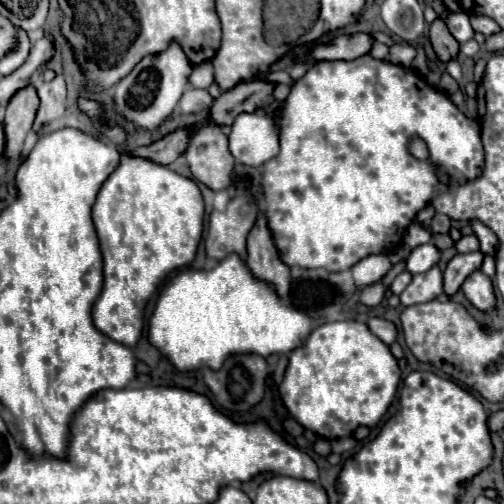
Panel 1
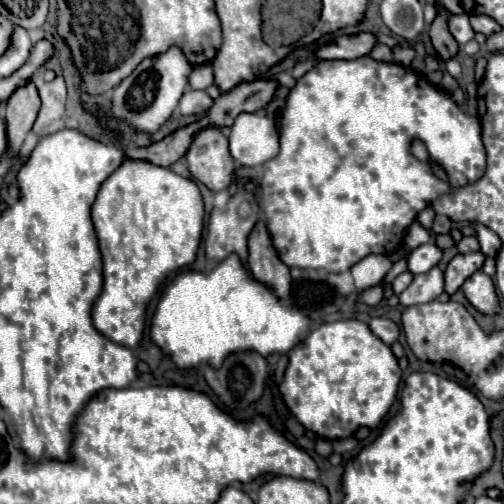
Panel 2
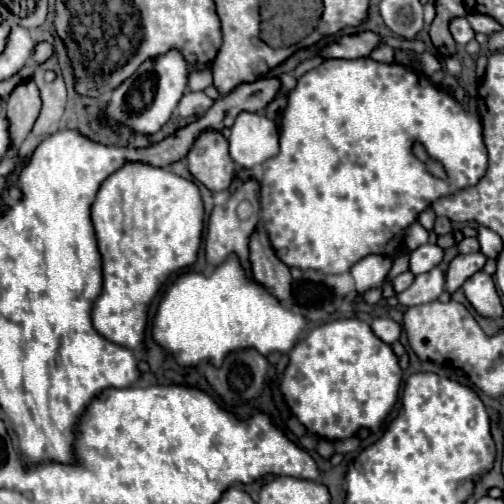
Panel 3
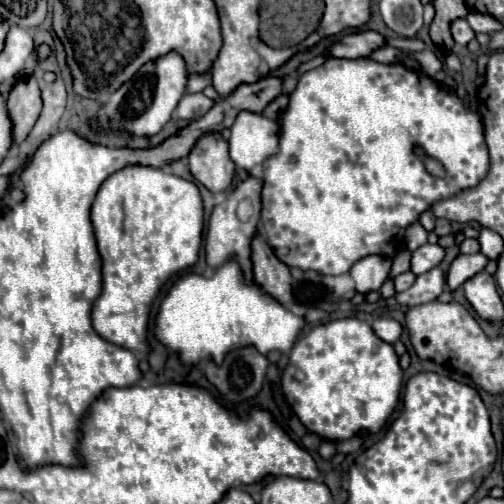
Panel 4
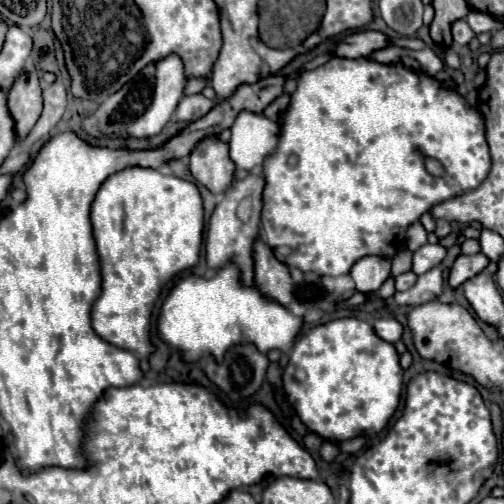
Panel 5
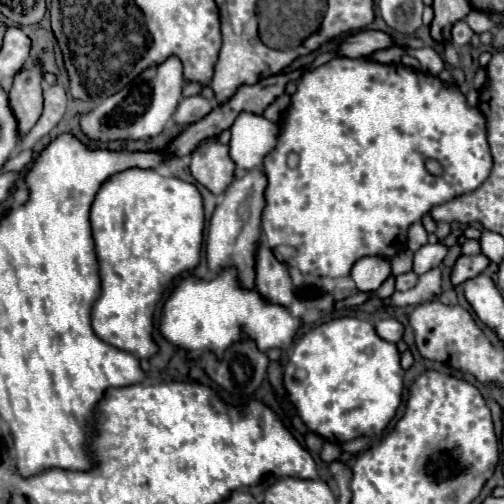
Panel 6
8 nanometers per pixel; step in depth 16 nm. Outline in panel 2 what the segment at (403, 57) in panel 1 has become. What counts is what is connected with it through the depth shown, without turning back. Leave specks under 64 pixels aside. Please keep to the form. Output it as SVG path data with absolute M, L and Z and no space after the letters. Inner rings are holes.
M394 48L394 62L402 64L402 66L410 66L414 56L416 56L416 52L412 48Z

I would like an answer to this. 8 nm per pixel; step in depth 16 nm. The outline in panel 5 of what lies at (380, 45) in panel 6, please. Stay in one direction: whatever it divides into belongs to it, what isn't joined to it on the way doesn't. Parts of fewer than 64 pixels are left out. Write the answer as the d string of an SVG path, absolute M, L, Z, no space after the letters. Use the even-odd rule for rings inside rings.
M360 30L350 36L346 36L338 46L336 46L336 56L342 58L366 58L372 52L386 48L390 44L390 38L382 32L374 30Z

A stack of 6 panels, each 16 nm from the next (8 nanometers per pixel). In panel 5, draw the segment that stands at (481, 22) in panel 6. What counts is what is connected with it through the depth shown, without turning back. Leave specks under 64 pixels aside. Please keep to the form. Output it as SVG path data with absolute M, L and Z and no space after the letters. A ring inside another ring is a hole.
M472 10L472 12L466 16L466 22L468 22L468 26L470 26L476 34L480 34L480 32L492 32L492 30L502 28L502 24L496 22L496 20L492 20L490 14L482 14L482 12L476 12L476 10Z

